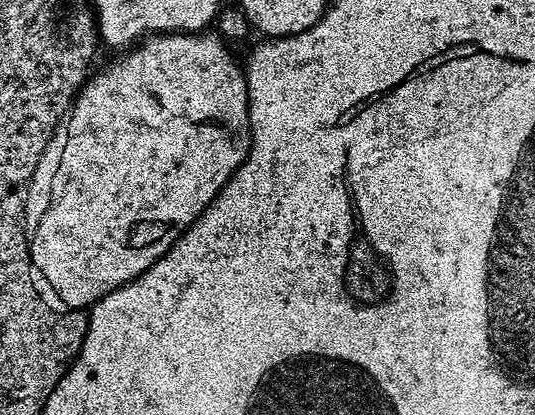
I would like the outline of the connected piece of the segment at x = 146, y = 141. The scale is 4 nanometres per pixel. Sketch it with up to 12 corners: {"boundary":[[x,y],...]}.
{"boundary":[[221,35],[82,84],[34,270],[69,309],[137,279],[249,152]]}

